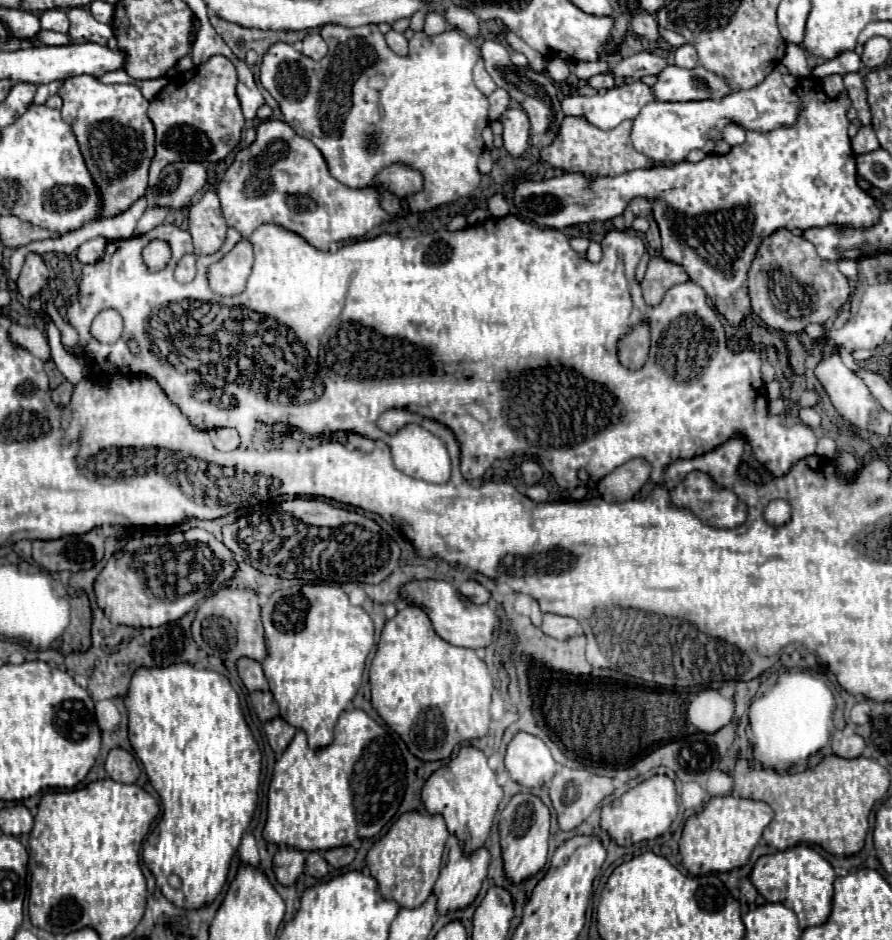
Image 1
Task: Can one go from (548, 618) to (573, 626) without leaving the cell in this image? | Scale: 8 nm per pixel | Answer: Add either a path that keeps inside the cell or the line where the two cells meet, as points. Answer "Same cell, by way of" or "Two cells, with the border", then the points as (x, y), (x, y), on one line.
Same cell, by way of (560, 629)

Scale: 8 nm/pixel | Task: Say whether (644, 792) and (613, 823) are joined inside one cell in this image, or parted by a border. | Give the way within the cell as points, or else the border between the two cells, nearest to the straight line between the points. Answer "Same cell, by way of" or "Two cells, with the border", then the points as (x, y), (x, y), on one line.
Same cell, by way of (645, 817)

